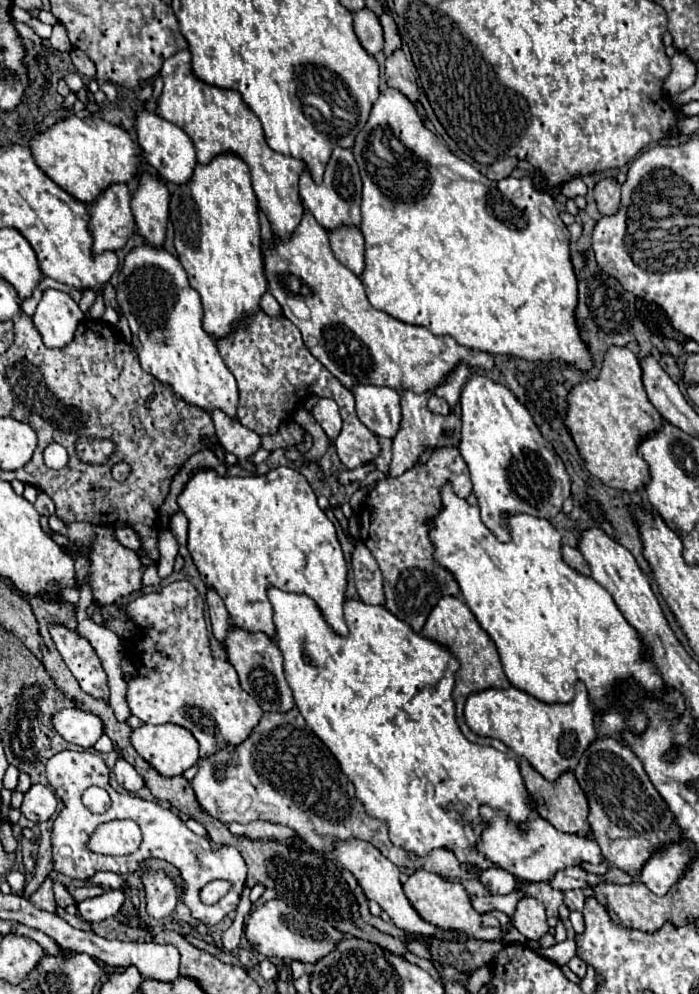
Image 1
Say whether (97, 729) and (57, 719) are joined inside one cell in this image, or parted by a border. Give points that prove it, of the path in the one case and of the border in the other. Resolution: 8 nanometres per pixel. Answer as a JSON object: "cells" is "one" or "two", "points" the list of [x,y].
{"cells":"one","points":[[77,723]]}

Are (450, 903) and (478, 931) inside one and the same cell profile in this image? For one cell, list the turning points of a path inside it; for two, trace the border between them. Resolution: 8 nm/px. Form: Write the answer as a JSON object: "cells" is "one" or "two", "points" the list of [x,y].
{"cells":"one","points":[[465,919]]}

